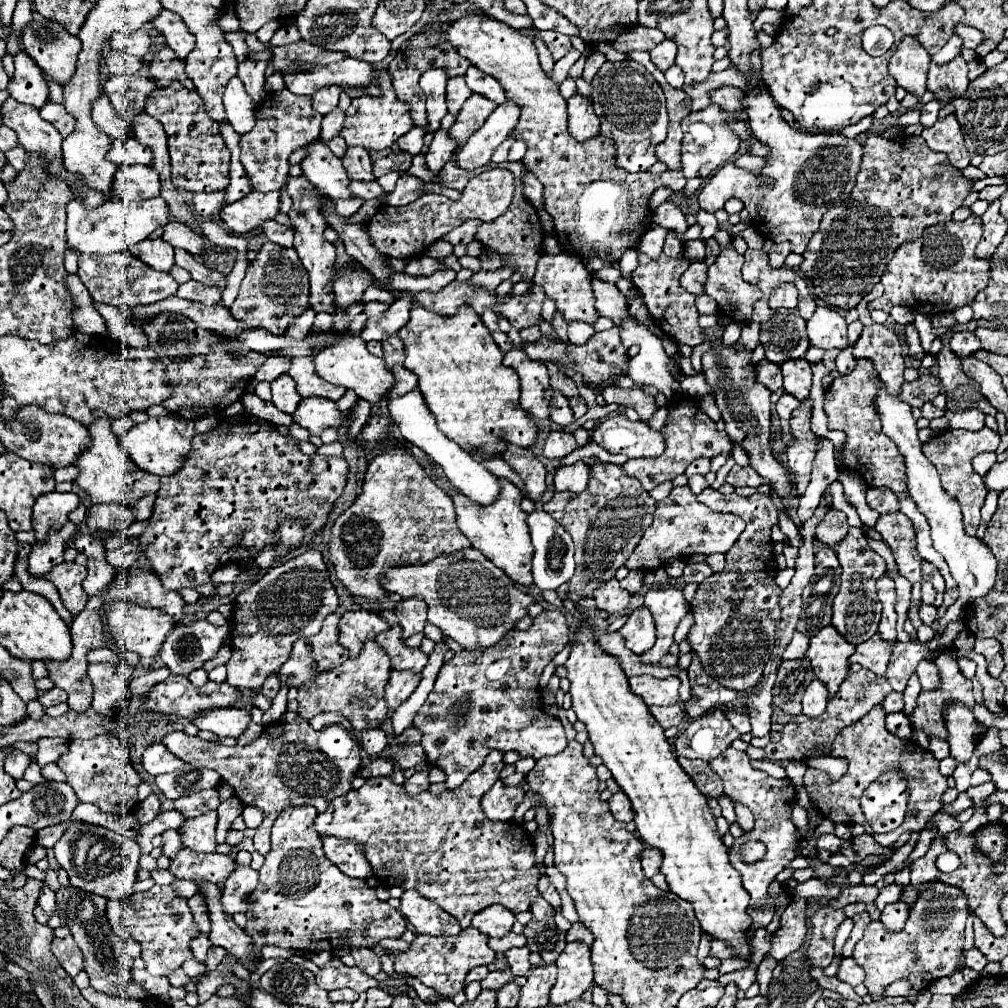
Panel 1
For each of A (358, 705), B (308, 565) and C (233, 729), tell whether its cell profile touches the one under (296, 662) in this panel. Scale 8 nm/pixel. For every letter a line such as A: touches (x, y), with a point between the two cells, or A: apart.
A: touches (323, 672)
B: touches (306, 636)
C: apart

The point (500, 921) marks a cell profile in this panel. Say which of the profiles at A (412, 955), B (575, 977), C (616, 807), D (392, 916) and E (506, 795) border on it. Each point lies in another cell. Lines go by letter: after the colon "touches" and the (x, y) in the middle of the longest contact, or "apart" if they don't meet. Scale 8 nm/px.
A: touches (480, 931)
B: apart
C: apart
D: apart
E: apart

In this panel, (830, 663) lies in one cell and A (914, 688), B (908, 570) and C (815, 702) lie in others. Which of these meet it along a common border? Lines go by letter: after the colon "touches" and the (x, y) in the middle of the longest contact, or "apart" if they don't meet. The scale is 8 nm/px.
A: apart
B: apart
C: touches (824, 686)

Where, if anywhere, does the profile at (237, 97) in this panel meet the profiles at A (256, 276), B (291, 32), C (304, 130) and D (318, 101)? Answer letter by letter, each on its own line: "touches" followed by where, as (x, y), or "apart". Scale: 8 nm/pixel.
A: apart
B: apart
C: touches (254, 122)
D: apart

